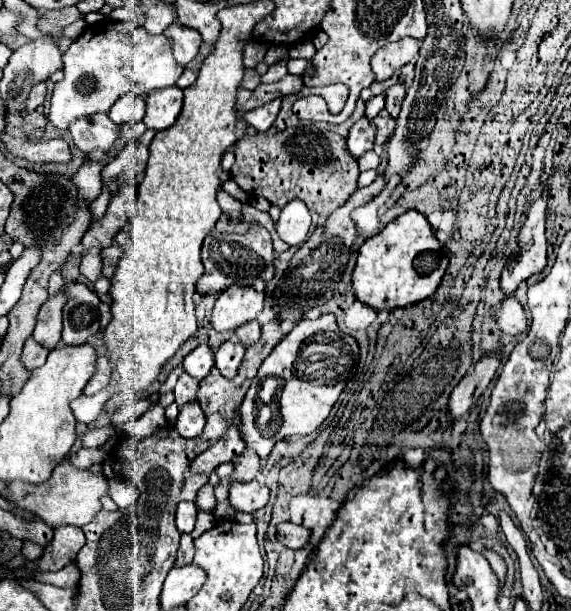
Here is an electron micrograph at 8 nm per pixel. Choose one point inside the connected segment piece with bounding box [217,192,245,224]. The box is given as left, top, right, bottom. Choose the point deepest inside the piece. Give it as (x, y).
(229, 205)

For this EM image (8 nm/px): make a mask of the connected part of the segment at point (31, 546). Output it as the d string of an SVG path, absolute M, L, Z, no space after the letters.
M27 540L23 542L21 553L29 561L35 561L43 555L43 548L40 545Z

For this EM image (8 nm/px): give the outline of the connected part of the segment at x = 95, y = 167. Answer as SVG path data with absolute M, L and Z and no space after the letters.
M87 160L77 170L73 180L75 180L75 186L79 188L79 200L93 202L99 196L99 192L101 192L101 168L103 166L99 162Z

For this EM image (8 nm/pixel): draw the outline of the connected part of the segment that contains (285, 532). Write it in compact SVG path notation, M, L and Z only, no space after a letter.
M285 522L277 526L277 538L281 544L285 544L291 550L299 550L307 546L311 532L305 526L297 526L293 522Z

